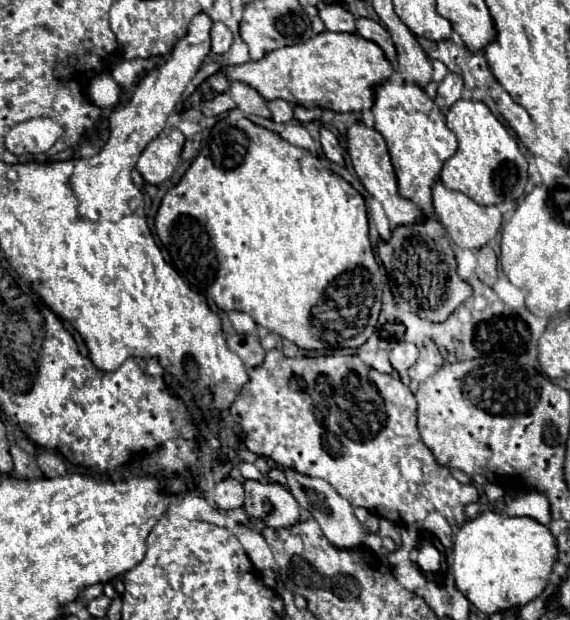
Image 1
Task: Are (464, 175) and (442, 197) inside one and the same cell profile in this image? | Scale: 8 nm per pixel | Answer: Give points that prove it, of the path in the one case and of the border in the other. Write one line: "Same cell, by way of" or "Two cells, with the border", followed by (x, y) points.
Two cells, with the border (439, 179), (446, 188), (466, 194), (476, 204), (501, 206)

